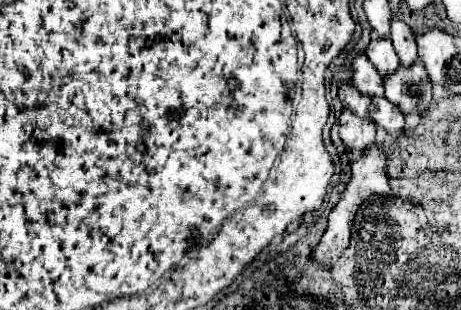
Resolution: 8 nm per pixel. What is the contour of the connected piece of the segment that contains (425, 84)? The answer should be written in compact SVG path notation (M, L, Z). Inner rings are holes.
M420 62L416 66L400 66L396 74L386 78L386 98L406 116L416 108L422 108L420 102L432 100L432 84Z

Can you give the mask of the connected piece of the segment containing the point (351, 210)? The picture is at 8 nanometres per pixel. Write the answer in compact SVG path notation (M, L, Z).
M370 146L360 160L352 162L352 174L350 174L350 180L346 184L346 190L342 192L340 200L336 202L336 206L332 208L330 216L328 216L328 228L320 240L320 244L316 246L316 250L312 252L310 260L312 262L320 262L324 266L330 266L334 264L344 252L346 248L350 246L350 238L352 238L352 224L354 224L354 216L360 208L360 204L364 200L368 200L370 196L374 194L388 194L390 192L390 186L388 186L388 176L386 176L386 156L384 152L376 146Z

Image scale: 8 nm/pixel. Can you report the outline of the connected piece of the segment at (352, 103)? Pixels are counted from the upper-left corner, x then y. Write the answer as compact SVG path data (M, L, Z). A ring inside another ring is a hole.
M342 84L340 90L338 90L338 98L340 98L342 106L348 108L350 112L354 112L356 116L362 116L362 118L368 116L368 108L370 108L370 102L372 102L372 100L370 100L368 96L360 94L354 86Z

